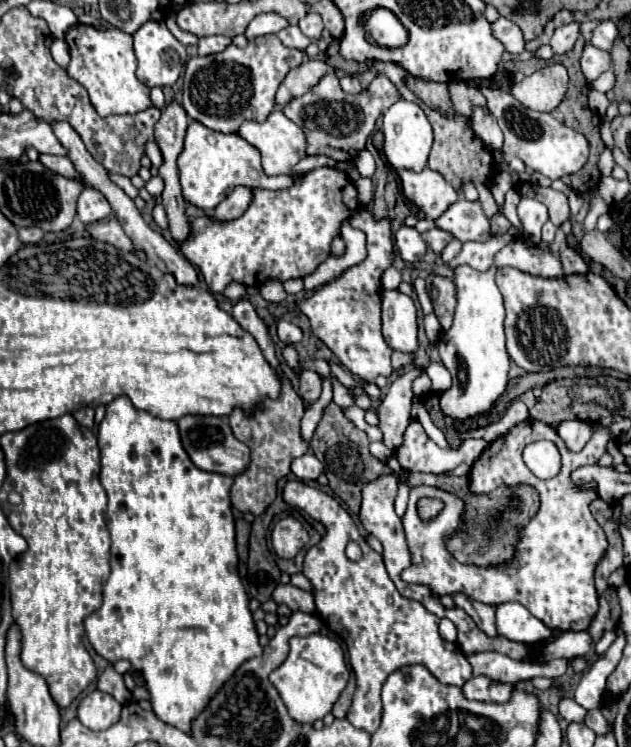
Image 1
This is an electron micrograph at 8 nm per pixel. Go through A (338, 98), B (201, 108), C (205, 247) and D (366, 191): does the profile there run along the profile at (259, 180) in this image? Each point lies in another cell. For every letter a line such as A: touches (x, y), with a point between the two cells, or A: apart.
A: touches (324, 155)
B: touches (212, 128)
C: touches (296, 179)
D: apart

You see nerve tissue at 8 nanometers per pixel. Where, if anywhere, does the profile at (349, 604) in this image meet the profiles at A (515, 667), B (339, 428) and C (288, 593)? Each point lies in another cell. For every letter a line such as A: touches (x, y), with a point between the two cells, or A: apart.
A: touches (469, 663)
B: touches (342, 504)
C: touches (313, 602)

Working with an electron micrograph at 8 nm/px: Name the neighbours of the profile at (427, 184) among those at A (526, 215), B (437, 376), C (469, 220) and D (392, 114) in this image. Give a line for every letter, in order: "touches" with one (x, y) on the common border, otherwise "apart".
A: apart
B: apart
C: touches (447, 208)
D: touches (412, 170)

